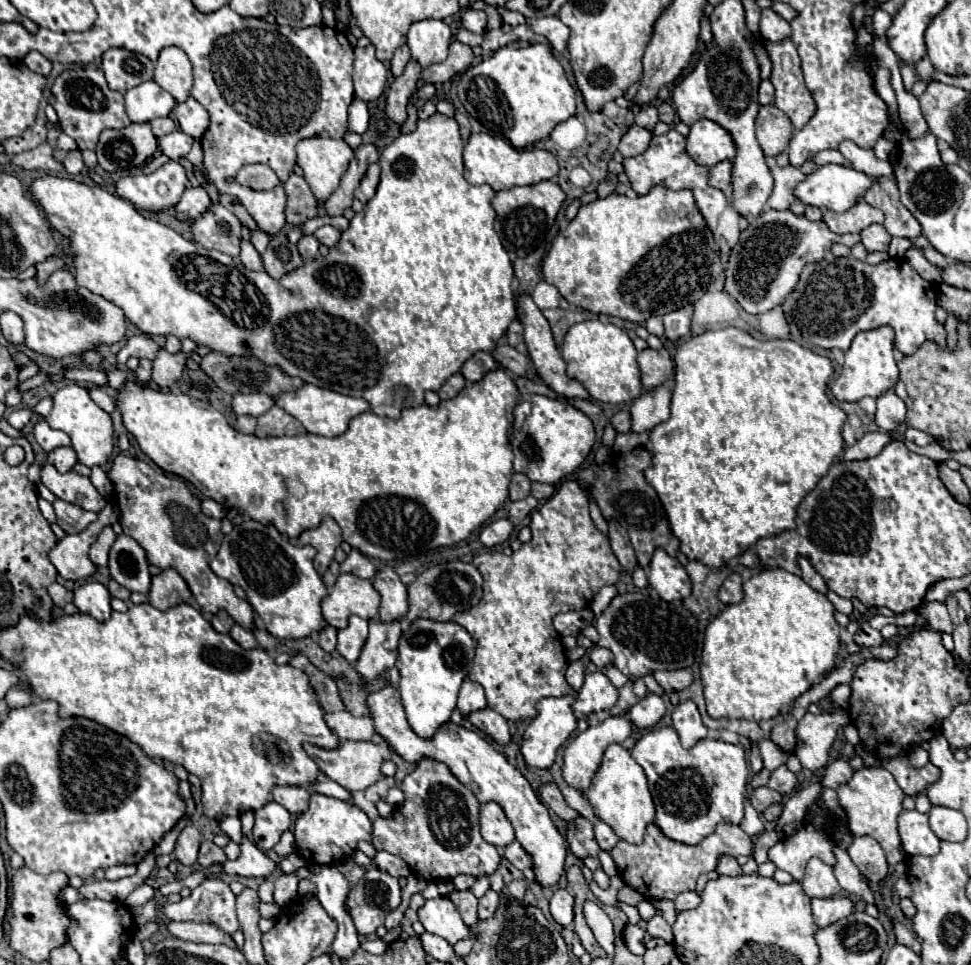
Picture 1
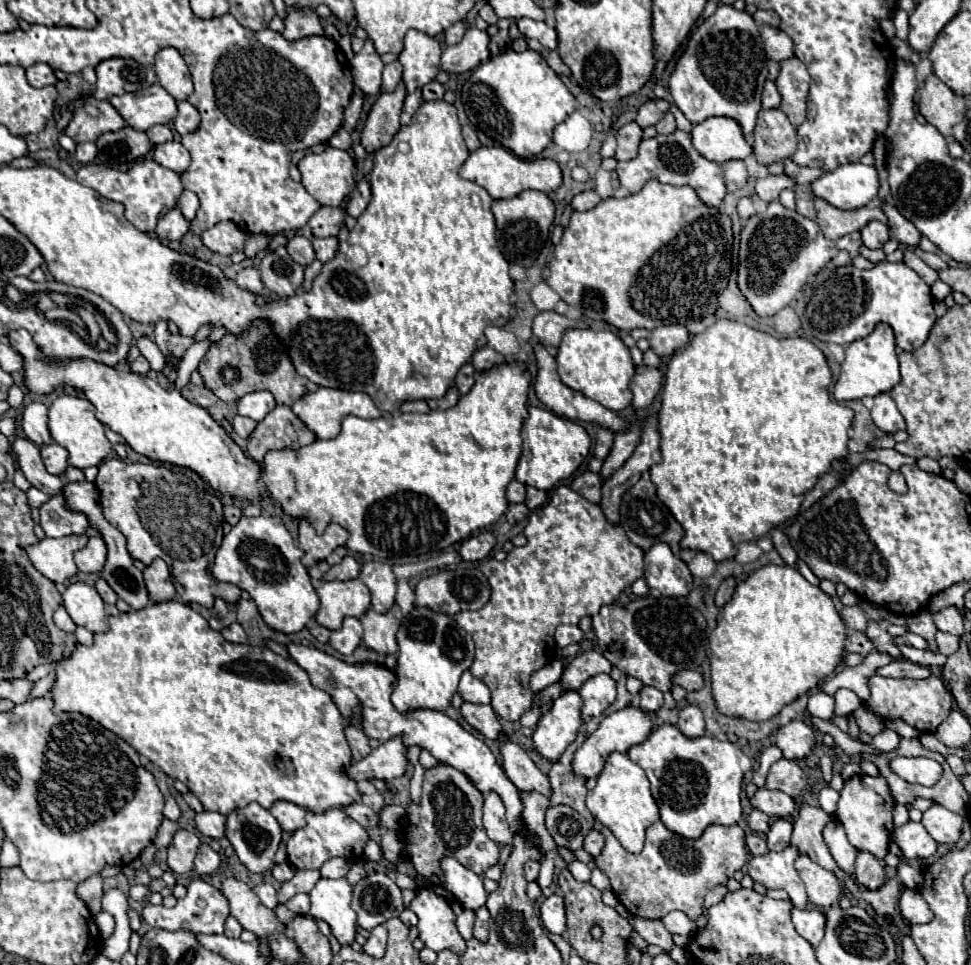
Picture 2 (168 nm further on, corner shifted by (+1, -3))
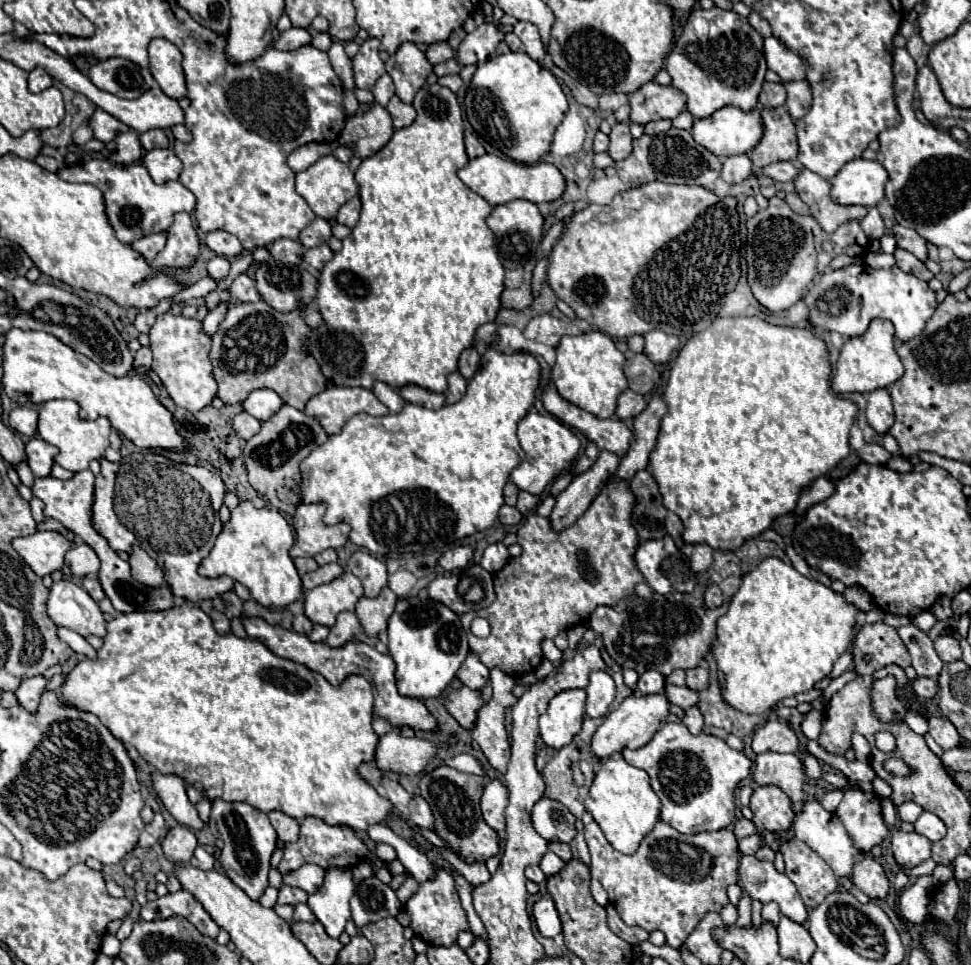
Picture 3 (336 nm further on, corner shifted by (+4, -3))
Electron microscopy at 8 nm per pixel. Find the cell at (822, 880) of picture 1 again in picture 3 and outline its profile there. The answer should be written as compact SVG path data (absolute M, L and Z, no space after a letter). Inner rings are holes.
M791 837L779 845L785 859L785 875L797 887L807 909L815 909L837 889L833 869L803 841Z

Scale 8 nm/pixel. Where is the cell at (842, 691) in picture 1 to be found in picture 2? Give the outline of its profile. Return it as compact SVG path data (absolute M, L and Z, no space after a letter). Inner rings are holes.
M814 693L808 701L808 711L814 717L820 717L824 721L830 721L834 717L834 695L828 693Z

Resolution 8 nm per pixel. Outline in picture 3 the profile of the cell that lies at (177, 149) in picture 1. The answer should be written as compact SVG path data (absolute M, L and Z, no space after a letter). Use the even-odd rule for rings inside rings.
M153 149L147 151L145 157L141 159L149 175L153 177L155 183L163 185L165 181L177 181L183 163L177 159L177 155L171 149Z

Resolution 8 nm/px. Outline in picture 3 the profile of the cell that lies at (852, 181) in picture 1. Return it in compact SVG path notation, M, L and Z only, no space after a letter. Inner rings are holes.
M853 159L831 179L831 197L841 205L875 207L885 197L887 179L881 163Z

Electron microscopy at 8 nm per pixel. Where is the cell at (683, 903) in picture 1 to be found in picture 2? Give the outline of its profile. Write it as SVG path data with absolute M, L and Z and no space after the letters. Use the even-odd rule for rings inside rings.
M672 911L672 913L664 915L660 921L662 921L664 927L666 927L670 933L674 933L674 935L678 933L678 935L688 937L690 933L694 933L694 931L698 929L696 923L694 923L686 913L680 913L680 911Z

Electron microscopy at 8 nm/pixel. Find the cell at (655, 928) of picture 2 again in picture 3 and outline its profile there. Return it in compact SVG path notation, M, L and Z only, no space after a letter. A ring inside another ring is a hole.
M607 905L607 925L609 925L609 929L617 937L625 939L631 945L637 945L637 943L641 943L641 941L645 941L649 937L649 933L645 929L641 929L641 927L629 927L629 925L625 925L621 921L619 913L613 909L613 905Z

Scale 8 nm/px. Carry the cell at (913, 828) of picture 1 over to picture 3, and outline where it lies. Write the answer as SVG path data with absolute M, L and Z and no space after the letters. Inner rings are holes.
M895 829L891 835L891 851L899 865L911 869L931 857L931 841L915 831L905 833Z

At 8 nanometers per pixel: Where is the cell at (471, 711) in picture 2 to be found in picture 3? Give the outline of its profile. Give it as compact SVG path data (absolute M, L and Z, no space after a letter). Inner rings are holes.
M467 685L449 691L449 695L443 701L445 709L457 719L457 723L465 729L473 729L475 717L477 717L477 709L483 705L481 699L481 691L477 689L469 689Z

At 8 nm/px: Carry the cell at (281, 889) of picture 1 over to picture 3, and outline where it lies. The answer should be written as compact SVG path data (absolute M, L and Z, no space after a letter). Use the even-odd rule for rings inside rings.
M281 887L279 889L279 905L297 905L307 903L307 893L297 887Z

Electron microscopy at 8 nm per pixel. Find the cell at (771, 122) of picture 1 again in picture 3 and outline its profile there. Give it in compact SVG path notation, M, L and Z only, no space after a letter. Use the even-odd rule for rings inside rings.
M787 107L761 109L765 133L761 143L747 155L755 167L765 167L775 161L791 161L797 157L797 135L795 123L789 117Z

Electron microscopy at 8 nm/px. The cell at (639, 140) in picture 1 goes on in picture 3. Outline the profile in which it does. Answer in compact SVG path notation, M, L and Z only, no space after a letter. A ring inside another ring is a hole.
M615 123L611 133L609 133L609 157L613 161L621 161L627 159L631 155L631 133L629 133L629 125L627 123Z

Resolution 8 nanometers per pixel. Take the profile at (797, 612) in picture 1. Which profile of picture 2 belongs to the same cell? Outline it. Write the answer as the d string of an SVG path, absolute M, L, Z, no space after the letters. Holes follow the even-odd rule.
M766 565L744 579L732 601L724 605L722 619L710 633L712 649L712 695L716 709L728 717L744 717L748 721L768 721L788 703L808 693L818 681L830 677L842 659L846 641L846 625L834 607L834 601L820 589L810 585L794 567Z

